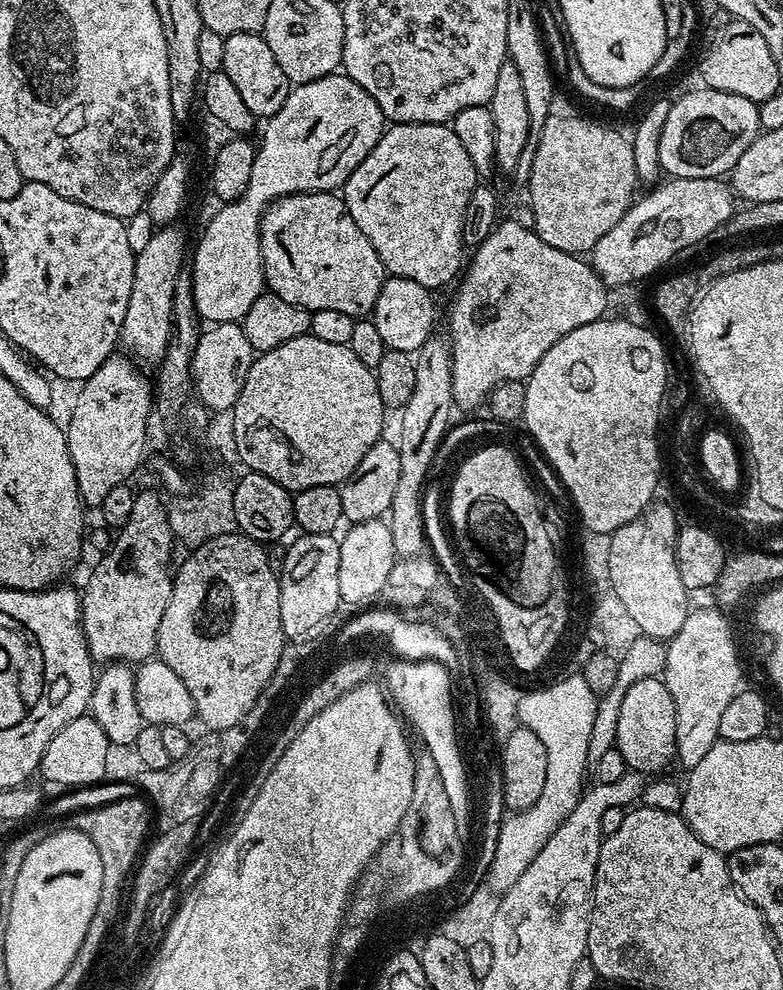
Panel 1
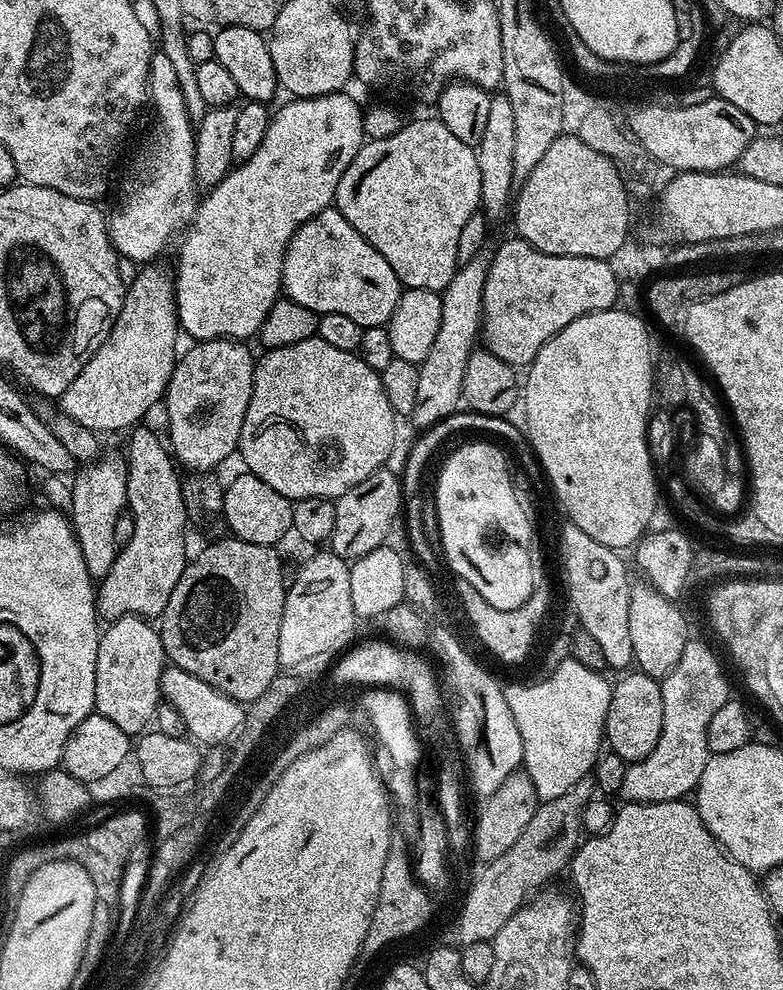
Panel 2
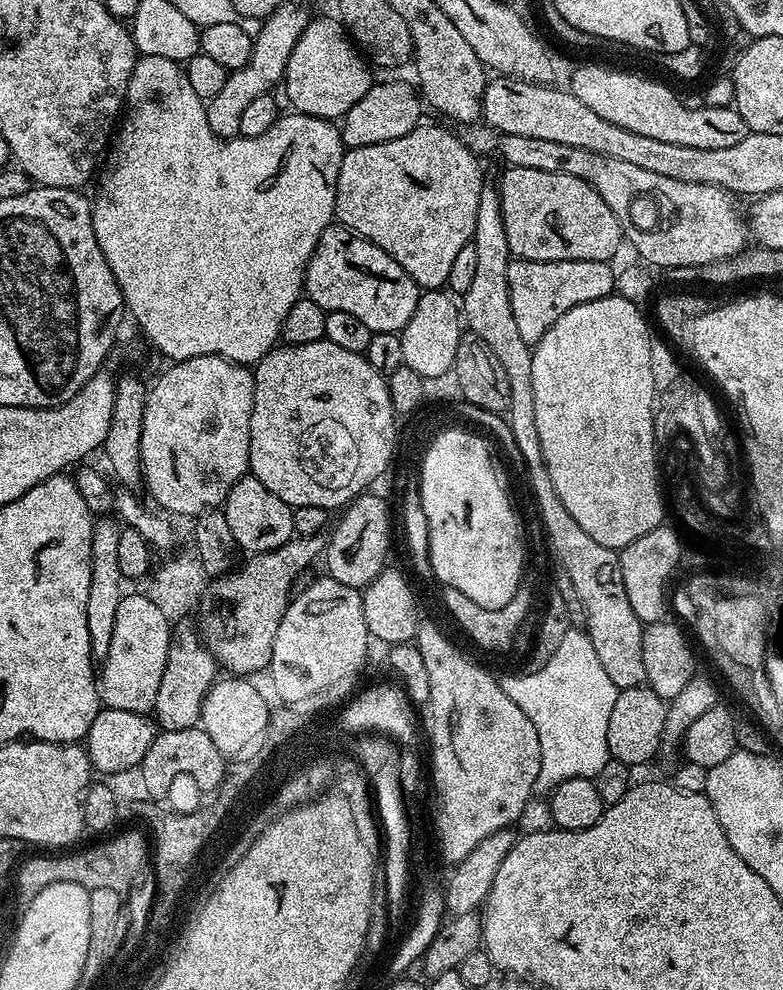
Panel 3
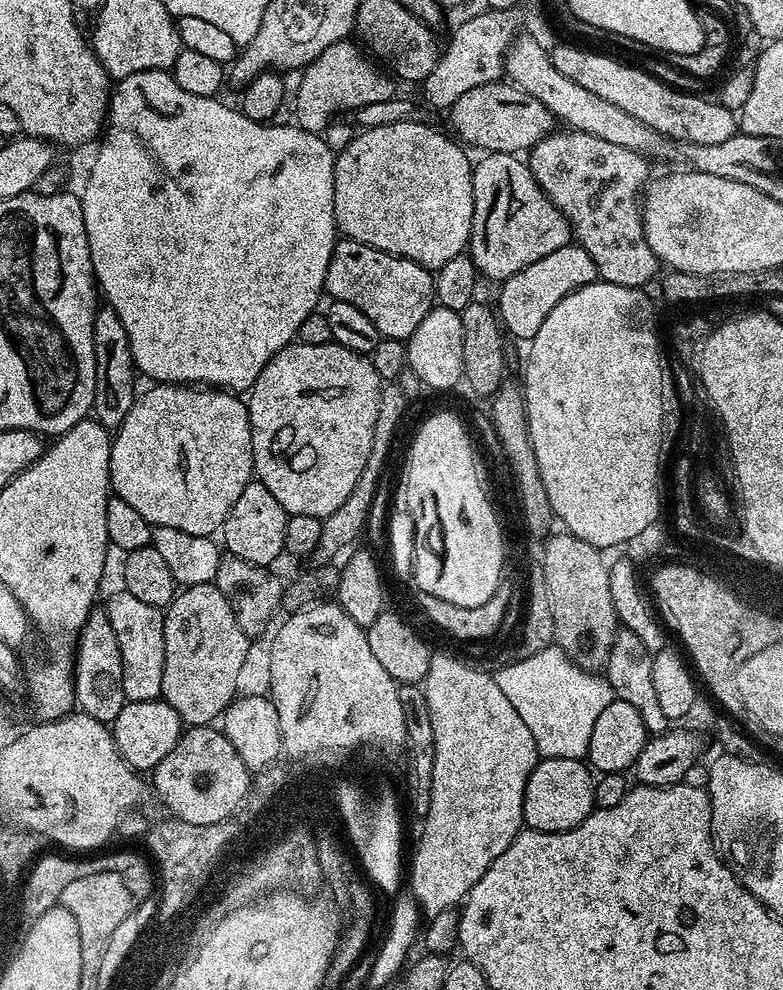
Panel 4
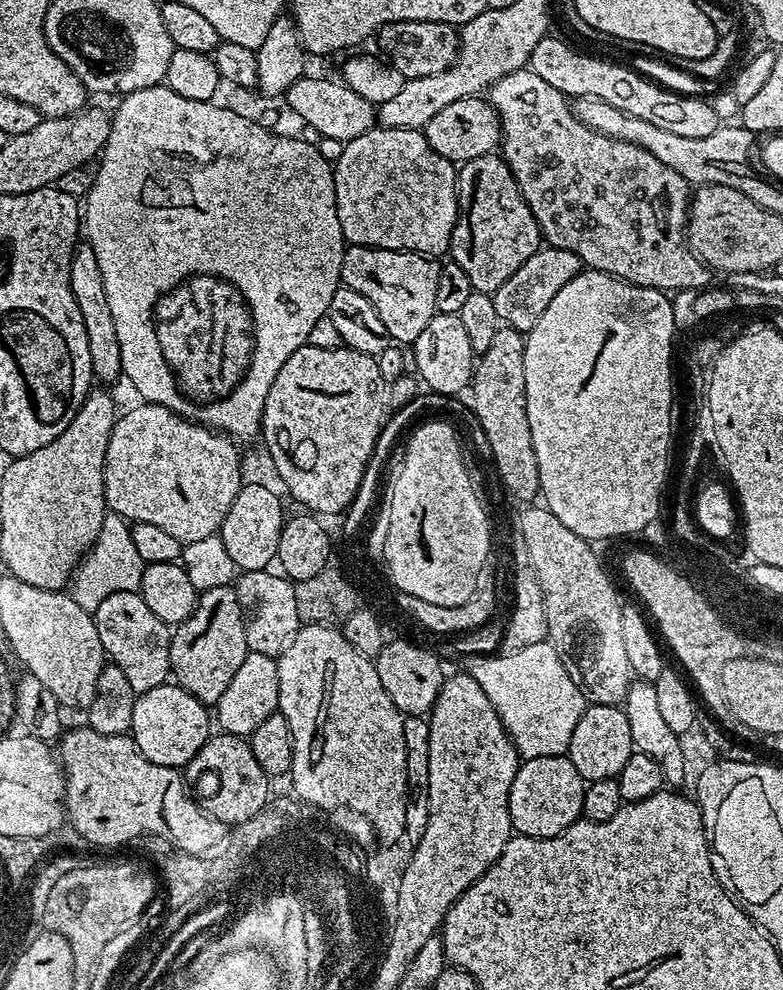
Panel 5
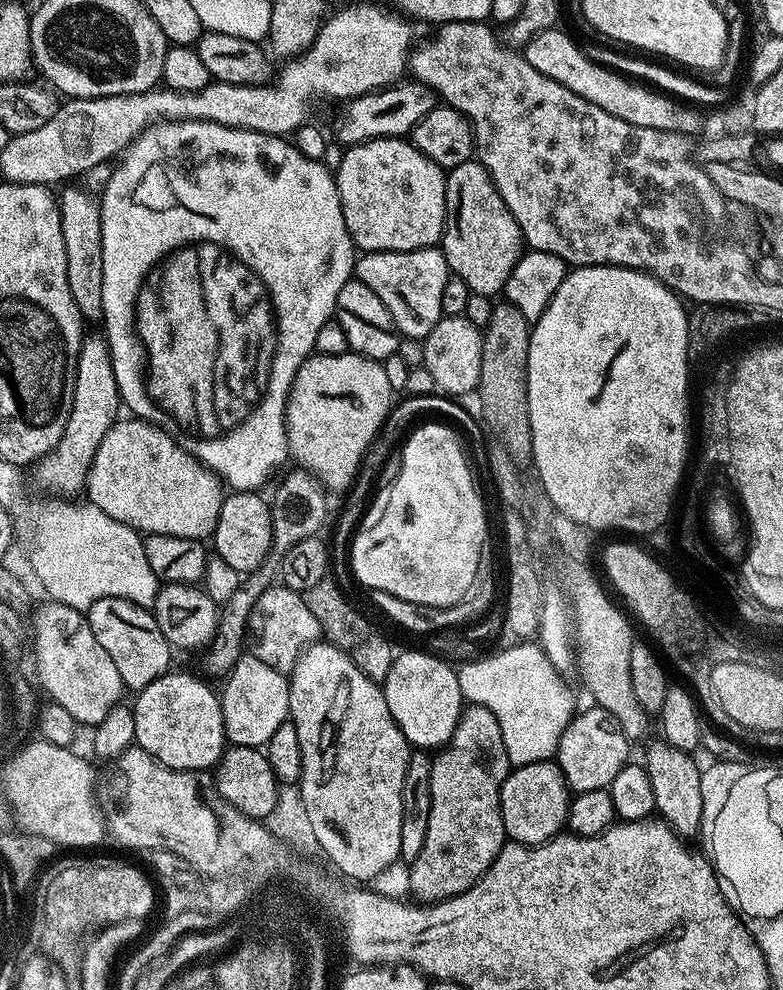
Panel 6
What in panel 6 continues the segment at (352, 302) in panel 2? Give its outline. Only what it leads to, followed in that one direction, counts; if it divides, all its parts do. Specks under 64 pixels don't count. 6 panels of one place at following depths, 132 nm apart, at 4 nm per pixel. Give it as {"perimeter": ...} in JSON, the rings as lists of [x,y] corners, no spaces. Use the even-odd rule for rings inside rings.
{"perimeter":[[[436,246],[409,252],[366,252],[357,259],[354,269],[355,279],[370,286],[370,290],[382,298],[382,306],[390,310],[396,331],[404,338],[423,338],[434,330],[441,318],[442,290],[449,275],[443,251]]]}

